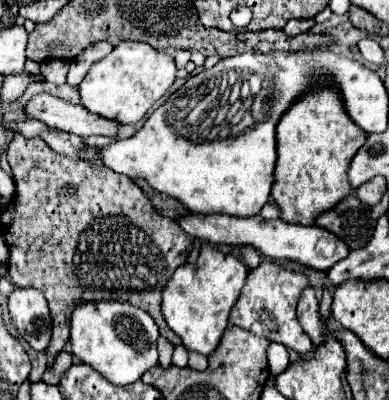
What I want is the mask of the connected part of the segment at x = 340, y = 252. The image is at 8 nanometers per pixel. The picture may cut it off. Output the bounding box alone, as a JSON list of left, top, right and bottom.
[176,213,350,271]

